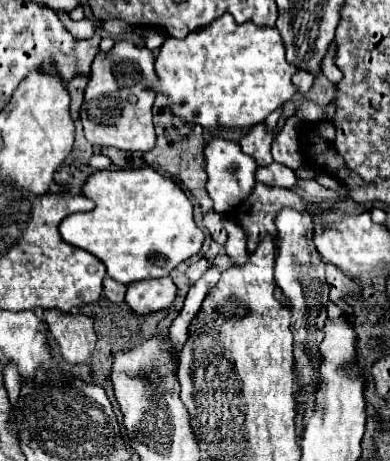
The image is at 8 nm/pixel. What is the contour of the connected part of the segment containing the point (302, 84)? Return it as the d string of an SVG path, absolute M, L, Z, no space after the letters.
M305 69L301 71L297 71L295 75L293 75L293 85L297 87L297 91L301 93L301 95L307 95L309 93L309 89L311 89L311 85L313 85L313 73L305 73Z

